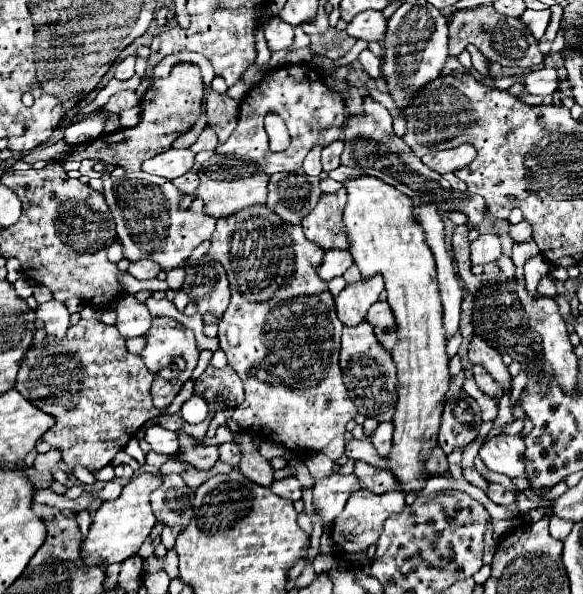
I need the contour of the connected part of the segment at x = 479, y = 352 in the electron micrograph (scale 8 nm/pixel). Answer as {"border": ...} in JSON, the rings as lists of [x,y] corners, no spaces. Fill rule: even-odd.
{"border":[[[474,336],[474,338],[470,340],[468,358],[470,358],[474,364],[482,364],[482,366],[490,372],[490,376],[492,376],[504,390],[510,388],[512,376],[510,376],[508,368],[504,366],[500,354],[498,354],[490,344],[486,344],[480,336]]]}

